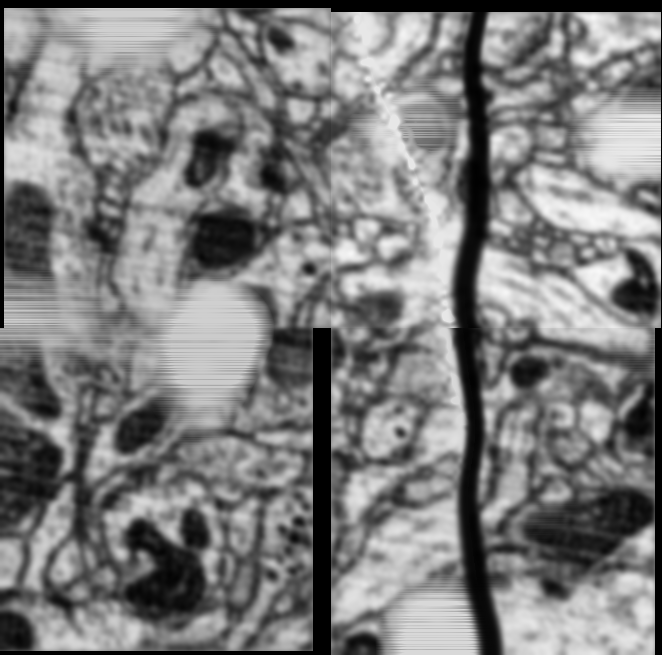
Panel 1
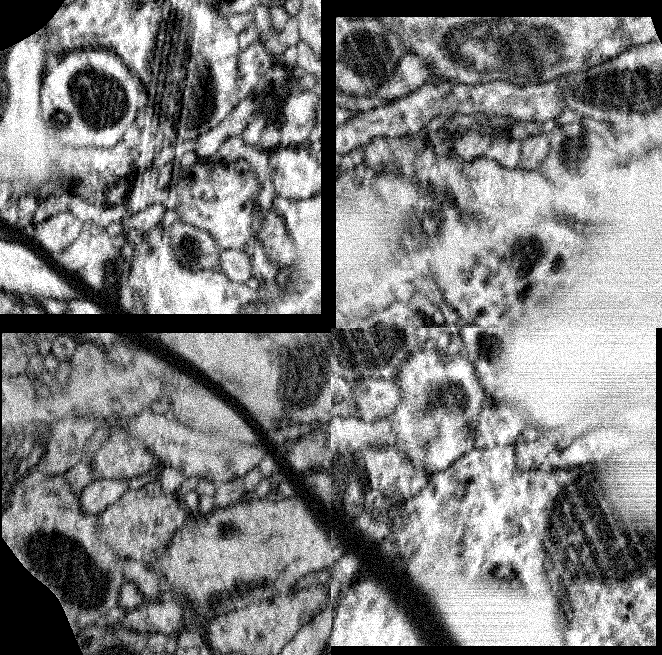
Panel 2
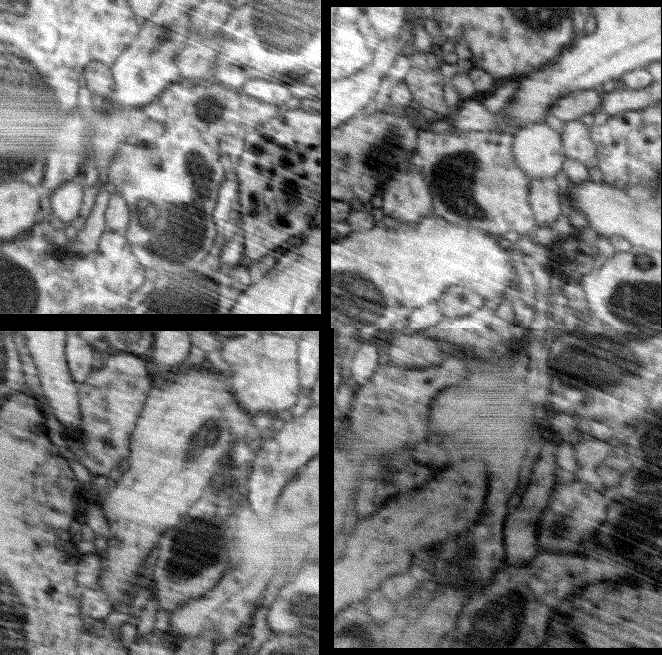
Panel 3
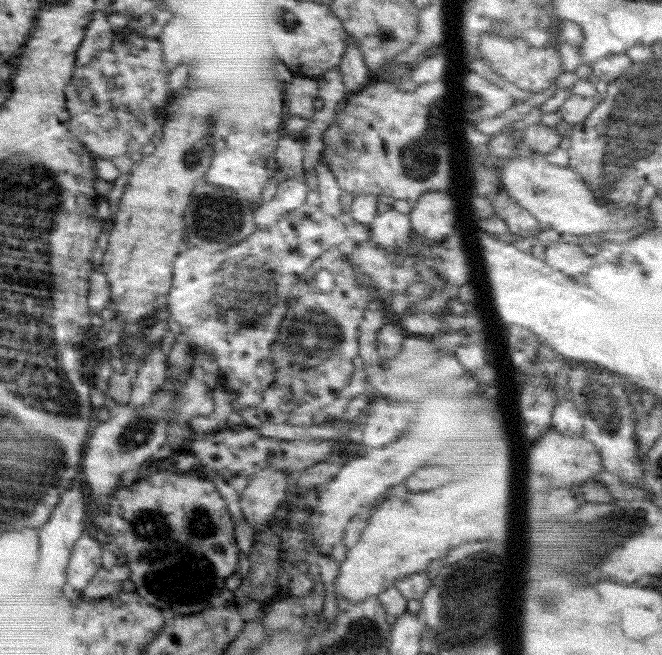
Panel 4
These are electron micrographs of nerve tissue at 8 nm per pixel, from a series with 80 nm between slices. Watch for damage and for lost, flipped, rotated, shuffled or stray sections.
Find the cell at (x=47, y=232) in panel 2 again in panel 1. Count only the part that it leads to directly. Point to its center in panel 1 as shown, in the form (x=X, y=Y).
(x=513, y=209)

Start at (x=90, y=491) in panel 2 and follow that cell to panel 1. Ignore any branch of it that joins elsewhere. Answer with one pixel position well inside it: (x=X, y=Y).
(x=348, y=86)

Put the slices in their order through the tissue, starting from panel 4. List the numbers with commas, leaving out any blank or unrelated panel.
4, 1, 3, 2

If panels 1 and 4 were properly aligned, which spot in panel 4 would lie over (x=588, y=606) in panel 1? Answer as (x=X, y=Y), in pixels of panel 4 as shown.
(x=582, y=620)

